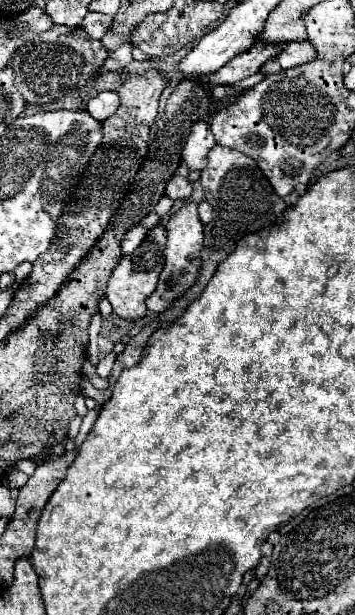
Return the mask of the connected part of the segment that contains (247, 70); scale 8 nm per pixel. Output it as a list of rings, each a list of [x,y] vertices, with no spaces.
[[[254,45],[248,51],[240,53],[238,57],[234,57],[232,61],[228,61],[218,73],[208,77],[208,87],[216,87],[216,85],[230,85],[230,83],[238,83],[254,73],[258,73],[258,69],[262,67],[264,61],[268,61],[270,57],[278,55],[282,47],[280,45]]]

